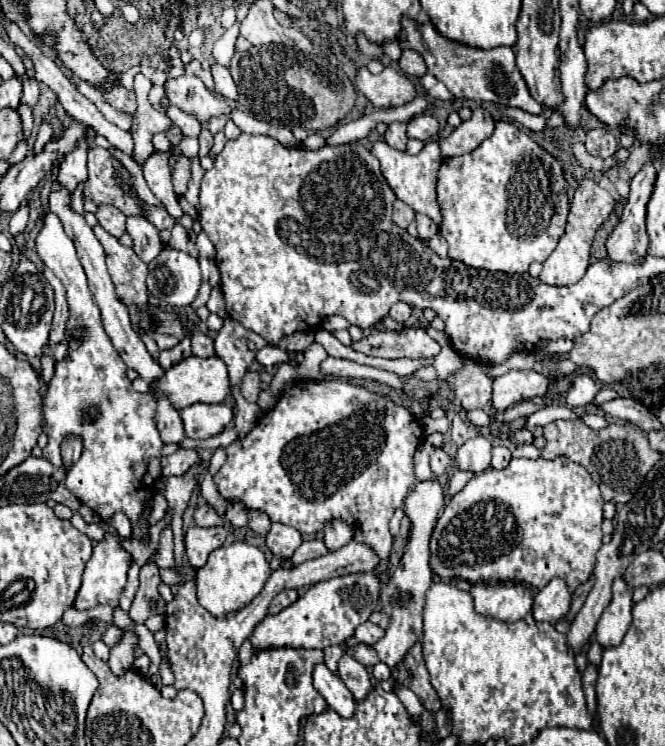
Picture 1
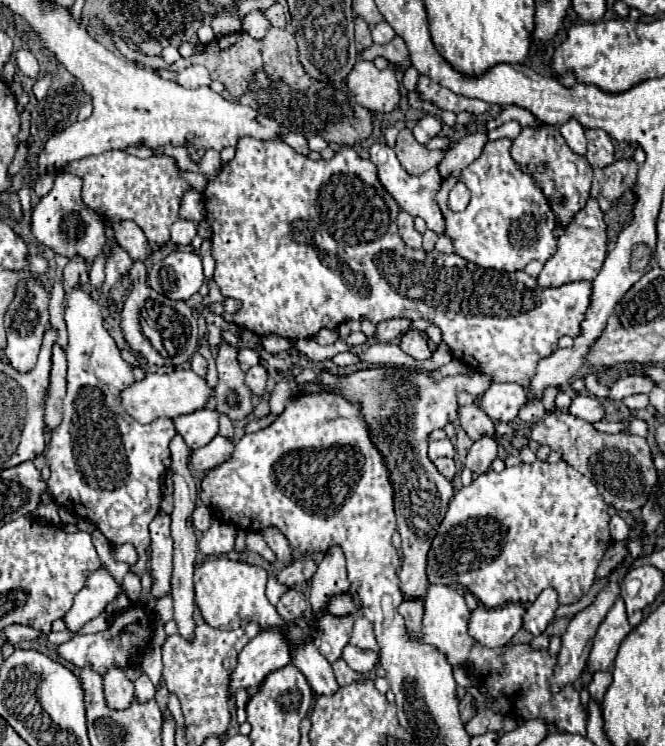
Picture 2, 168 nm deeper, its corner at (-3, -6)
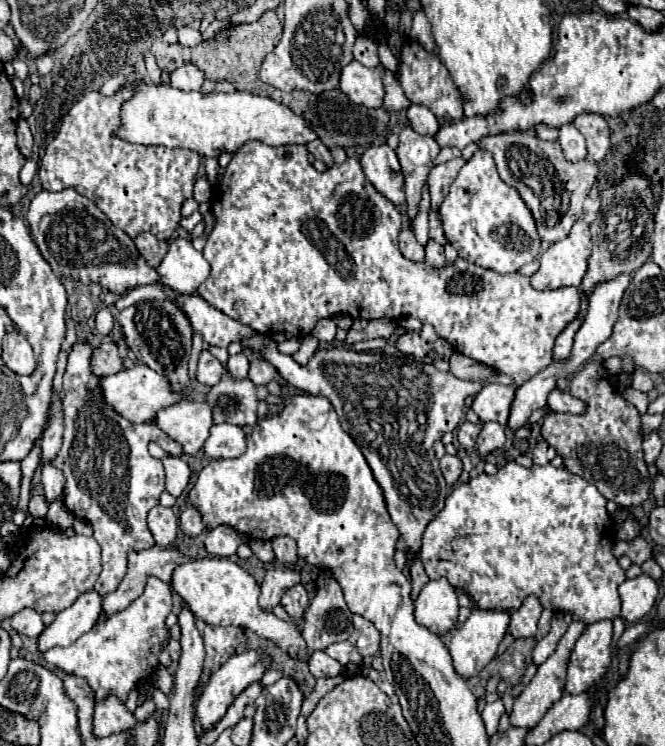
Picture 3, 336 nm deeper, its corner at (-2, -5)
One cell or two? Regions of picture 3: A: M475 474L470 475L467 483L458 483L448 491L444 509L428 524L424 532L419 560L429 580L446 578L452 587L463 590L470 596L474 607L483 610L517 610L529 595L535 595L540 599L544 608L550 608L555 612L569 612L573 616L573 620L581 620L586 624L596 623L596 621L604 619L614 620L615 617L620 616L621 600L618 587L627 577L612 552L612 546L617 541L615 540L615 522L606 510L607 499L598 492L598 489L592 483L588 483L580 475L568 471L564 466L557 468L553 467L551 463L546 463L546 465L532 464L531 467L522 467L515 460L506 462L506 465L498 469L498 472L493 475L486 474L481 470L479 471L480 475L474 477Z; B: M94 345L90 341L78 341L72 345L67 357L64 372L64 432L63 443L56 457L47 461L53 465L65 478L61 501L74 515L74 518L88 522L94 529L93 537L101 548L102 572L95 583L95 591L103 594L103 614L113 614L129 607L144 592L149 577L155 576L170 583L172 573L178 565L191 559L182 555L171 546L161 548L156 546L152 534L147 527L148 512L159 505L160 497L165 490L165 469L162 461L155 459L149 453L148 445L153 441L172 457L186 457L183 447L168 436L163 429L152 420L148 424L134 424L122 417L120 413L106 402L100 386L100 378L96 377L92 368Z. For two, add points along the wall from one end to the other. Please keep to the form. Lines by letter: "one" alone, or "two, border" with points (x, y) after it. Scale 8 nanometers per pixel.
A: one
B: two, border (154, 543), (145, 549), (133, 551), (127, 557), (123, 579), (114, 590), (103, 594)

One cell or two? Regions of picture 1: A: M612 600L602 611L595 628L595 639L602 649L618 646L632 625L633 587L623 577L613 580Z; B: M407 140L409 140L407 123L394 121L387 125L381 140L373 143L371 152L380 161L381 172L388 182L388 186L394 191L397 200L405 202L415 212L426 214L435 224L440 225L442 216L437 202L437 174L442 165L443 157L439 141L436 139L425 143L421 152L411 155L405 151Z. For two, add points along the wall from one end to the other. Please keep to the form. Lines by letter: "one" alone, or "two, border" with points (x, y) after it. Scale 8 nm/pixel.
A: one
B: two, border (382, 137), (389, 145), (404, 151)

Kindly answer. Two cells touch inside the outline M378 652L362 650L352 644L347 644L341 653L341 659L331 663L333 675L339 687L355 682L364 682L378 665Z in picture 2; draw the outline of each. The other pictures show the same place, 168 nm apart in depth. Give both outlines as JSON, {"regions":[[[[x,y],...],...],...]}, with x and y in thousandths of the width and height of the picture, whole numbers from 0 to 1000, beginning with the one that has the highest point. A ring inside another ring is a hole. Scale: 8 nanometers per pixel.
{"regions":[[[[522,863],[513,875],[513,883],[520,887],[525,895],[540,901],[540,903],[555,906],[555,898],[561,901],[568,891],[568,874],[544,871],[529,863]]],[[[516,883],[498,889],[498,895],[510,921],[522,920],[534,914],[547,914],[549,910],[553,909],[553,906],[540,903],[540,901],[534,901],[534,898],[525,895]]]]}

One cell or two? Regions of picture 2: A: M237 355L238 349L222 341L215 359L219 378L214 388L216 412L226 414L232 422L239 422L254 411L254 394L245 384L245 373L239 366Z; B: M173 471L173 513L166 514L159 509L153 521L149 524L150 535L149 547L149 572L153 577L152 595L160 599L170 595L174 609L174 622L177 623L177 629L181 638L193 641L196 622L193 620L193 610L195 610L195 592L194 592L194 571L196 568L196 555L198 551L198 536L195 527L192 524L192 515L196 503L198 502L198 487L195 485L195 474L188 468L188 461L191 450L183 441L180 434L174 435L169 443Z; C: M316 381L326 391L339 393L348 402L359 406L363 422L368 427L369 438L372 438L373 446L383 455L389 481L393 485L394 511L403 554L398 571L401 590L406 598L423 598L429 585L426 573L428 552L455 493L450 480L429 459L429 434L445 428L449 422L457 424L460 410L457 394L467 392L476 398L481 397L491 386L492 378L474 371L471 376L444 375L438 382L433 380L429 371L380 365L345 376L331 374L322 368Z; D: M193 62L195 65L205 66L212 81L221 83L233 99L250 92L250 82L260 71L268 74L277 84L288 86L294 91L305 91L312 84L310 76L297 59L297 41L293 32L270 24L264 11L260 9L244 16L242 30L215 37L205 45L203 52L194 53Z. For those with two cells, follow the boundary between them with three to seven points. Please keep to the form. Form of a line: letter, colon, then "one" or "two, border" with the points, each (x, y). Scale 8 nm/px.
A: one
B: two, border (170, 515), (169, 528), (173, 540), (172, 570), (169, 581), (170, 594)
C: one
D: two, border (272, 25), (266, 30), (264, 36), (259, 38), (251, 36), (242, 28)

